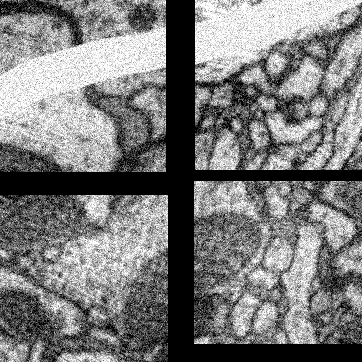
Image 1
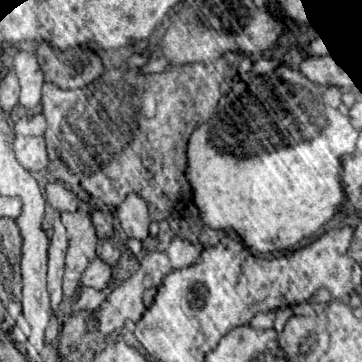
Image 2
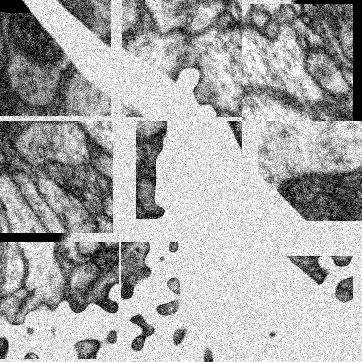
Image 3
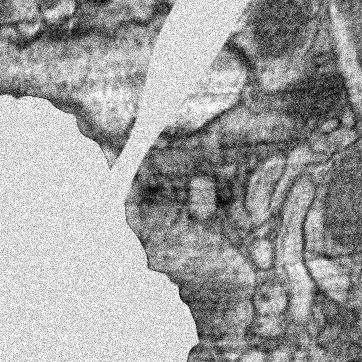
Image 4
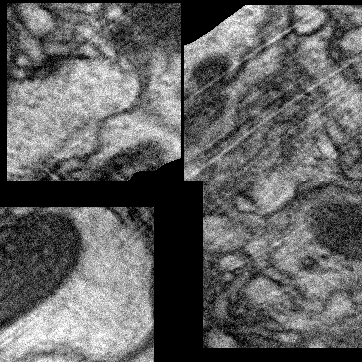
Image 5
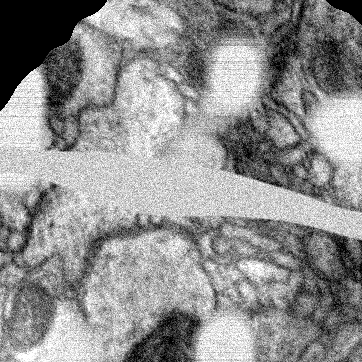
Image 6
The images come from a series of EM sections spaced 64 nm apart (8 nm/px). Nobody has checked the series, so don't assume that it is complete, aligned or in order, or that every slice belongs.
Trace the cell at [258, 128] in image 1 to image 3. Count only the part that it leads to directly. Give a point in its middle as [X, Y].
[93, 202]

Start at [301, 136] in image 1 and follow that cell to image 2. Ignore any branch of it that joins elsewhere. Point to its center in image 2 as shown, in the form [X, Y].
[97, 274]

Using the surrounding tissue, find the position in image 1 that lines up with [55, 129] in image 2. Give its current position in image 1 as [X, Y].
[245, 268]

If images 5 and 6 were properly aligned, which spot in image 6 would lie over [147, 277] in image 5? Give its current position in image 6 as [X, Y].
[147, 237]

